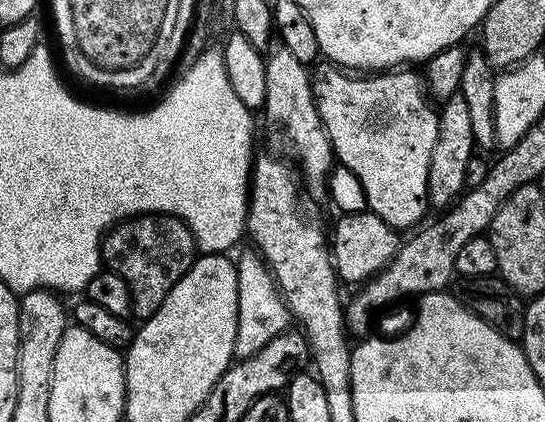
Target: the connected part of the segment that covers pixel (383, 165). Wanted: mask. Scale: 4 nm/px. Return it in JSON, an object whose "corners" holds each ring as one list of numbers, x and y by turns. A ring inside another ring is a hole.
{"corners":[[329,69,333,71,325,71,321,76,312,80,314,103,318,109,318,115,322,119,324,132,333,147,333,154,336,162,342,167,351,169,351,173,355,173,355,177,359,177,359,185,363,185,363,193,365,194,365,206,370,211,374,211,383,221,387,221,387,225,391,225,394,229,402,229,401,227,409,227,413,229,418,226,426,218,425,211,430,210,429,206,429,166,431,165,431,149,435,149,435,137,437,136,437,117,438,112,429,108,431,99,426,94,427,87,421,79,416,75,413,69,390,69,380,73,350,73,345,69]]}

